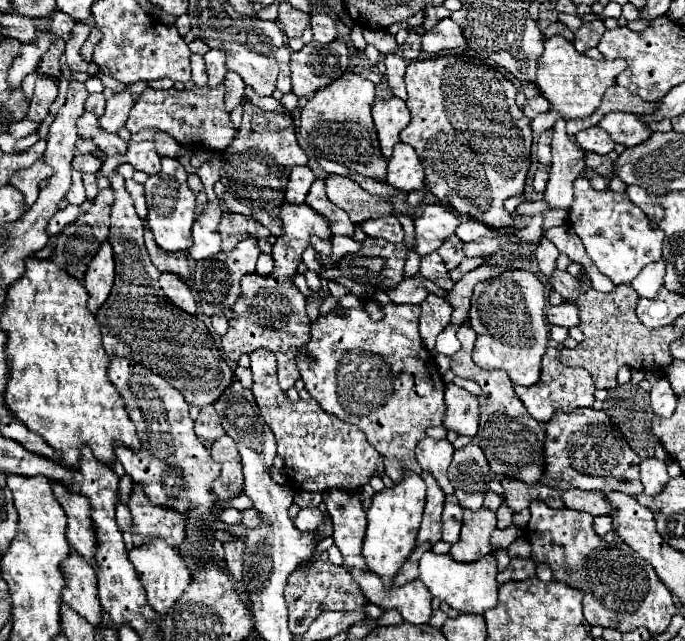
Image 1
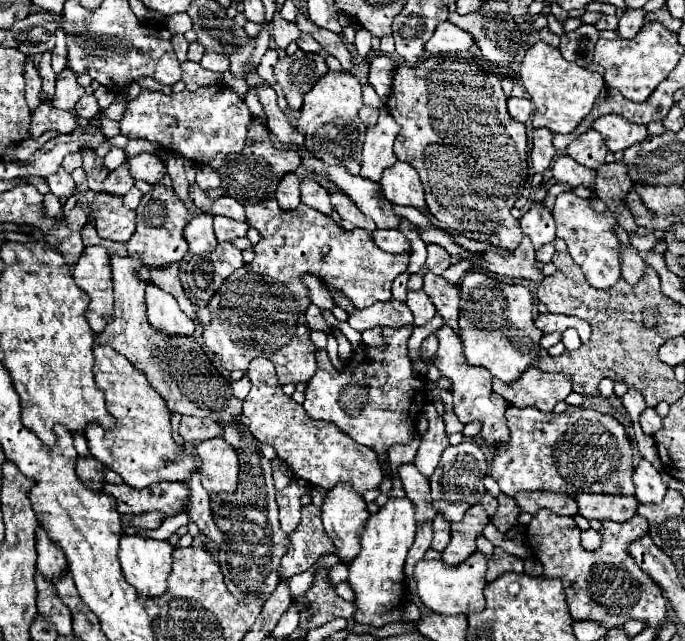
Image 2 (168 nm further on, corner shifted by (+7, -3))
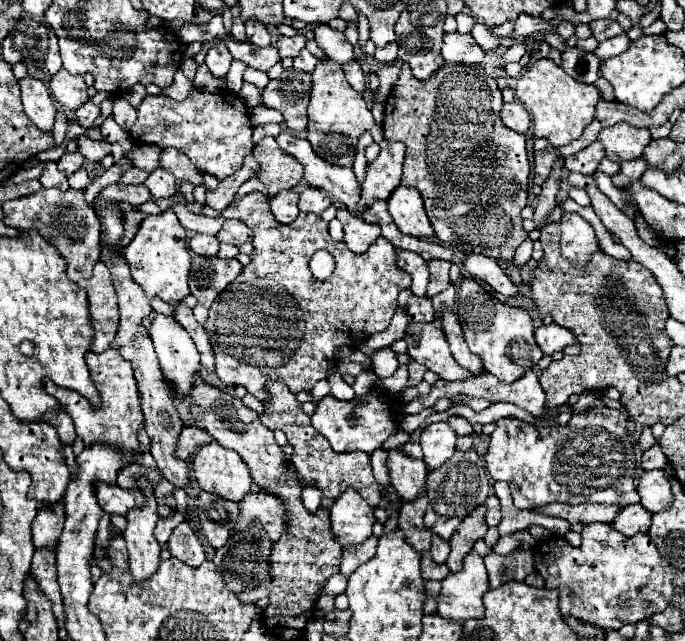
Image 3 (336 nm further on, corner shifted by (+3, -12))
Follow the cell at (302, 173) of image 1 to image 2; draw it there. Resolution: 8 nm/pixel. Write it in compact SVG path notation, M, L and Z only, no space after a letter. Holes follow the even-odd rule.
M287 173L281 183L277 185L277 191L275 191L275 197L277 197L277 203L283 211L291 211L291 209L297 209L297 205L301 203L299 201L299 179L295 173Z

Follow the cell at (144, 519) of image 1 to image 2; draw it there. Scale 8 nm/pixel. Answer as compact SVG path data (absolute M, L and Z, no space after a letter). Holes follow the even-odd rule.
M105 483L103 491L117 501L117 511L123 515L139 515L143 511L163 511L163 517L177 515L187 503L185 483L151 483L145 489L133 489L129 485Z

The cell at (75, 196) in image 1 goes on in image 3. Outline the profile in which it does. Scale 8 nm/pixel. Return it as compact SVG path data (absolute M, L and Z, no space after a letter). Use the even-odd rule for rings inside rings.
M49 162L45 172L41 174L39 182L43 184L43 188L59 188L61 192L67 192L69 190L69 184L67 184L67 178L57 170L57 164L55 162Z

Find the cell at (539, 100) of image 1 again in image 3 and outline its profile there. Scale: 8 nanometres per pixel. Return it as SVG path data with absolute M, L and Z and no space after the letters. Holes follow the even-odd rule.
M513 102L513 104L505 104L503 112L501 112L503 124L507 124L507 128L525 134L531 126L531 116L529 112L523 108L521 102Z

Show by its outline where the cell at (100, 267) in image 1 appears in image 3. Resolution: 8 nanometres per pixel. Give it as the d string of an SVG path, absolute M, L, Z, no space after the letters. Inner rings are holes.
M97 262L93 268L93 276L89 280L81 280L79 286L87 290L91 320L95 328L95 336L91 342L93 352L105 352L117 332L119 324L119 306L115 300L115 288L111 284L111 274L103 262Z

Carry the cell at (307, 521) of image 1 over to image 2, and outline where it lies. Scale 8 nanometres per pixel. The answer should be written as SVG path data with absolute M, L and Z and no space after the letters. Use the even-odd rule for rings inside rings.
M291 479L291 483L277 491L277 505L279 505L279 523L285 533L295 531L301 519L301 497L309 493L311 487L303 479Z

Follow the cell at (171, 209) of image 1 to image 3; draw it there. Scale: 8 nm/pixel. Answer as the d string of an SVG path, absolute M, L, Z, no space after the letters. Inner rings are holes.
M171 208L155 216L145 216L137 236L123 250L123 254L131 268L133 280L147 292L149 298L159 296L165 302L175 302L189 294L187 276L189 276L191 252L187 248L187 230L181 226Z

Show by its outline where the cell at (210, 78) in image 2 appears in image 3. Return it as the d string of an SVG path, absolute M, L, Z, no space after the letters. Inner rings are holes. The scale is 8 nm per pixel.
M177 70L173 84L169 88L165 88L165 94L175 98L175 100L185 100L191 94L193 88L195 88L195 84L181 70Z

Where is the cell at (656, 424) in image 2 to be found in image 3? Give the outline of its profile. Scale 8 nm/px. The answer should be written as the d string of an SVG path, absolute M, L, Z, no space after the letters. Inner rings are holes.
M655 442L651 448L647 448L641 456L641 468L643 470L655 470L655 468L665 468L667 466L667 458L661 452L661 444Z

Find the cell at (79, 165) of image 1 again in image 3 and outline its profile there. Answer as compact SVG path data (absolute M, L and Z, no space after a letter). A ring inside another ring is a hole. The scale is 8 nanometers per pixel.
M73 152L73 154L65 154L65 156L57 162L57 166L59 166L59 172L61 172L61 174L71 176L71 174L75 174L75 172L83 166L83 162L85 162L85 158L83 158L79 152Z

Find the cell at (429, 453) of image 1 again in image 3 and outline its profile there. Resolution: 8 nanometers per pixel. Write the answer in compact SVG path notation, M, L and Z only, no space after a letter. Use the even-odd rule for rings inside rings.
M433 422L421 434L425 464L431 470L441 468L455 454L455 432L447 422Z

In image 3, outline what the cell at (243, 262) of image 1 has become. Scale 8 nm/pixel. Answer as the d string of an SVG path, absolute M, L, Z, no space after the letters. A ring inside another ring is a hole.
M193 254L189 270L191 294L199 300L199 304L209 308L213 300L227 288L227 284L241 274L241 270L243 266L239 260L221 260L217 256L203 258Z

